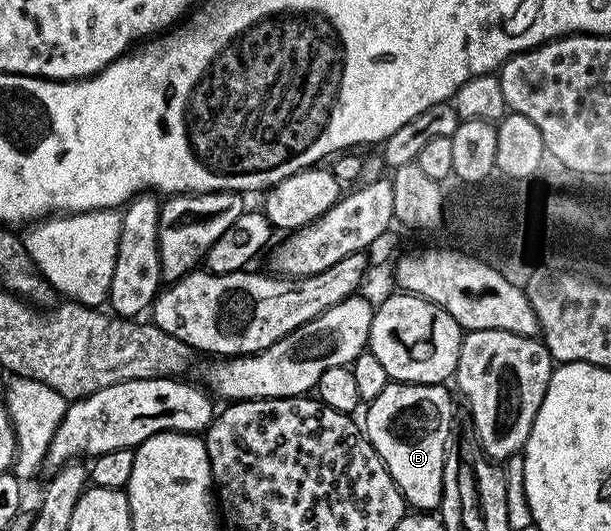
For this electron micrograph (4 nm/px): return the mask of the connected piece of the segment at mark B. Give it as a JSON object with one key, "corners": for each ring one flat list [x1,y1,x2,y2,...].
{"corners":[[392,381,382,391,382,395,378,395,378,399,367,402,366,408,363,410,364,421,362,420,362,429,366,434,368,441,374,447,374,451,382,459,384,468,390,471,390,475,394,479,394,483,400,489,400,494,404,496,405,502,413,510,416,511,436,511,440,508,440,500,444,494,444,459,448,452,448,442,454,432,452,426,452,397,448,394,449,386,443,385,410,385,407,381]]}

